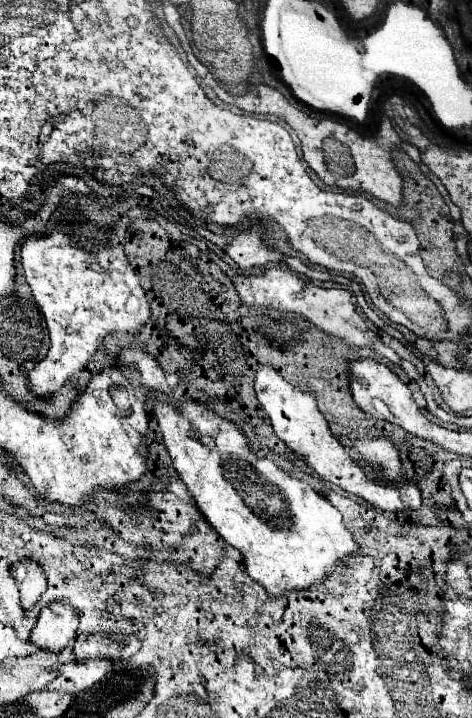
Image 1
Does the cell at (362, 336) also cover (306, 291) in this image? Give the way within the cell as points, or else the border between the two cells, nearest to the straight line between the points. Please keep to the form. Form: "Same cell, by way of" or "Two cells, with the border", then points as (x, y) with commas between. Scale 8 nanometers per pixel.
Same cell, by way of (346, 327), (331, 309), (314, 301)

